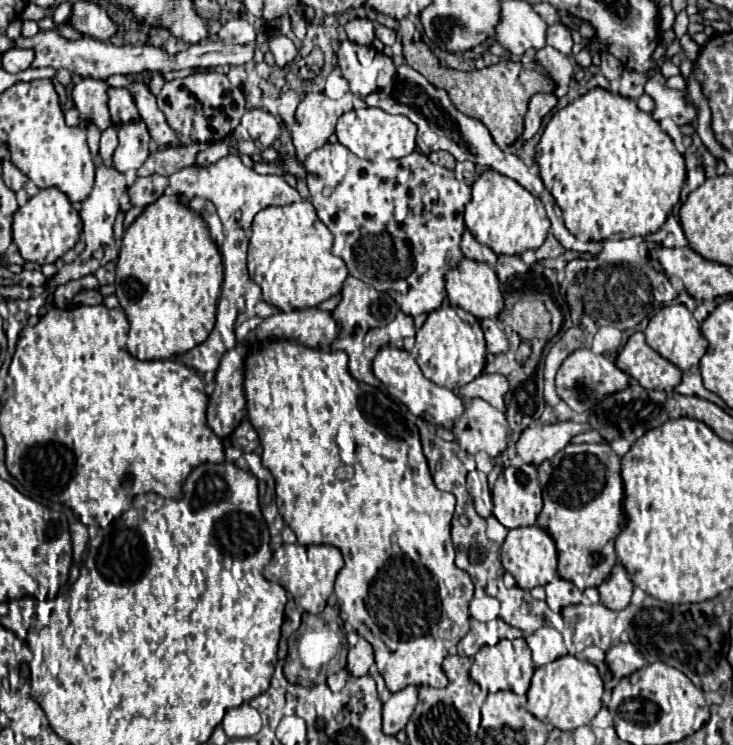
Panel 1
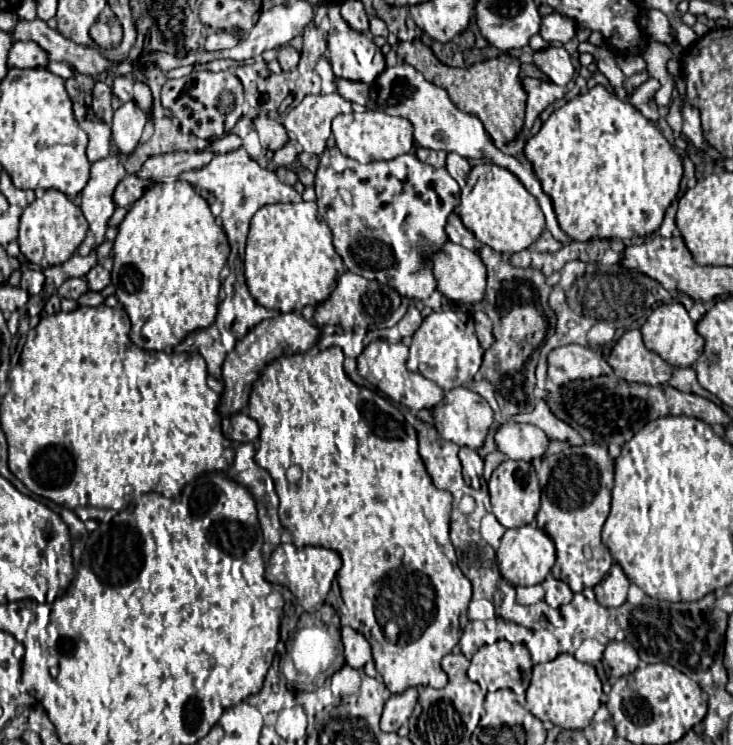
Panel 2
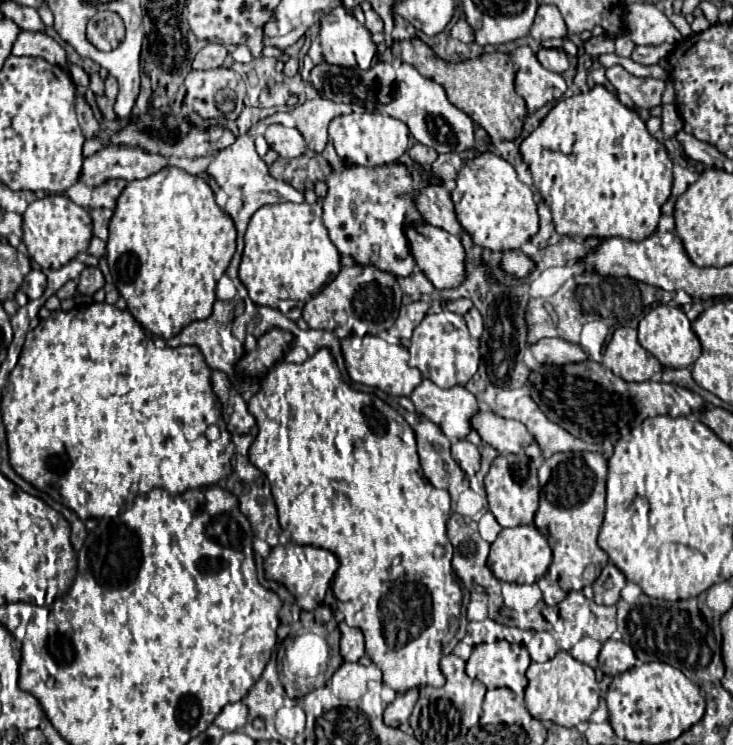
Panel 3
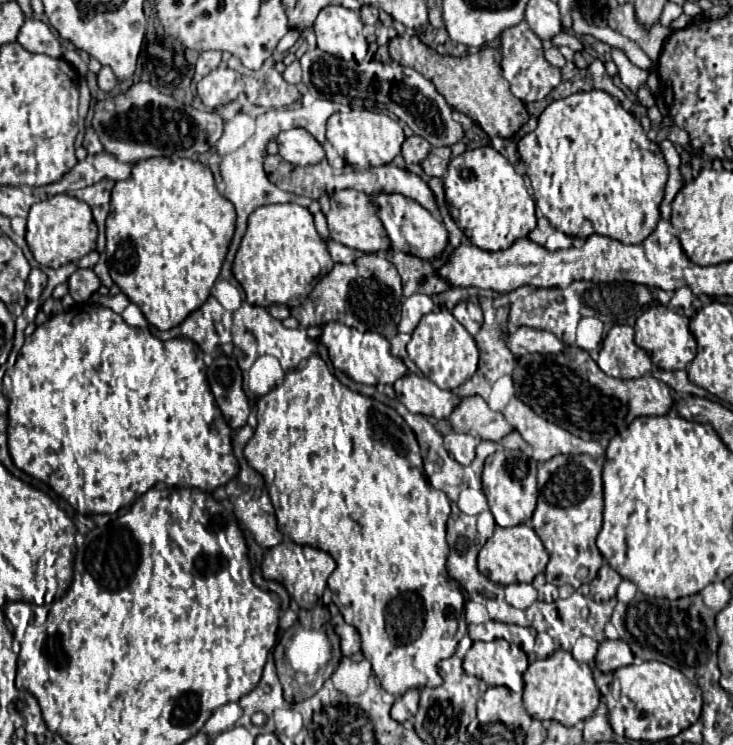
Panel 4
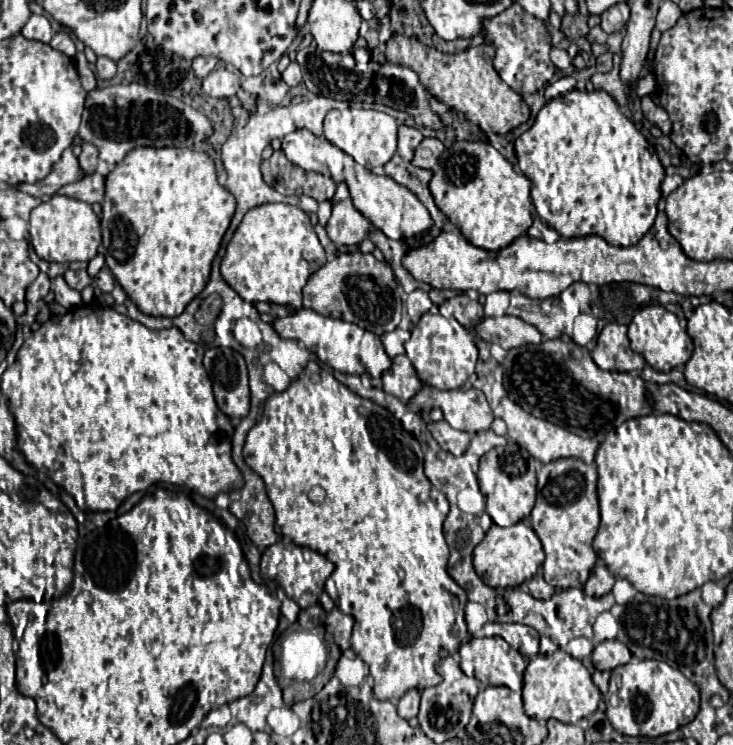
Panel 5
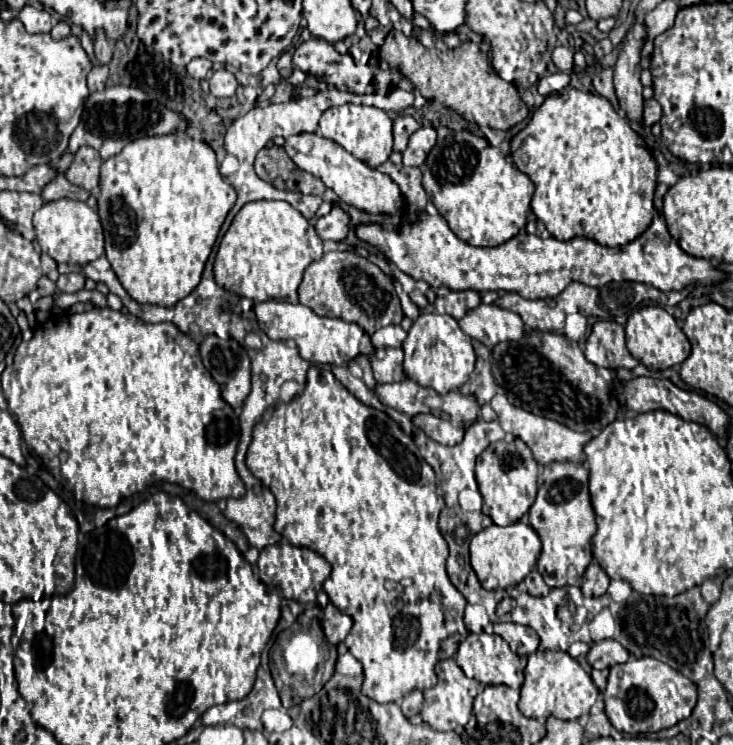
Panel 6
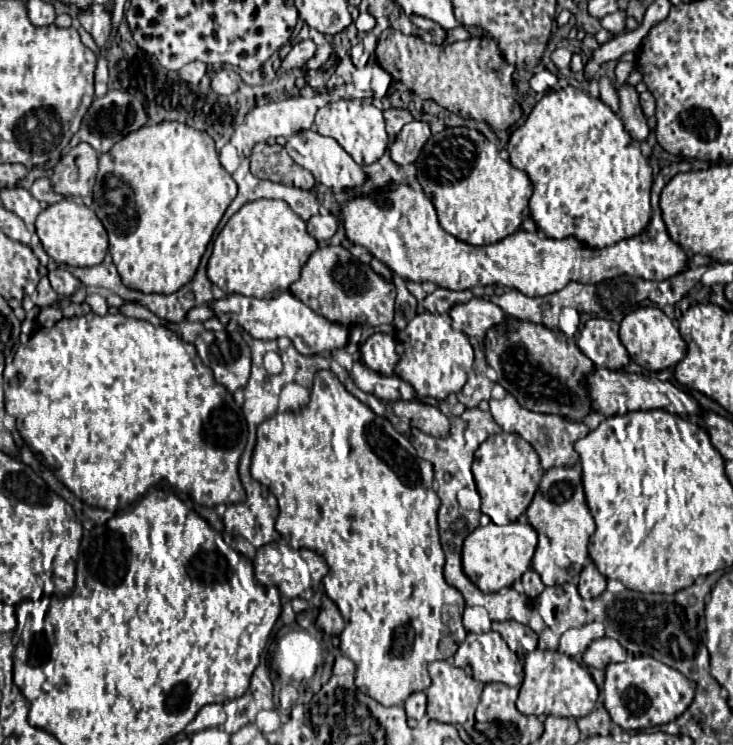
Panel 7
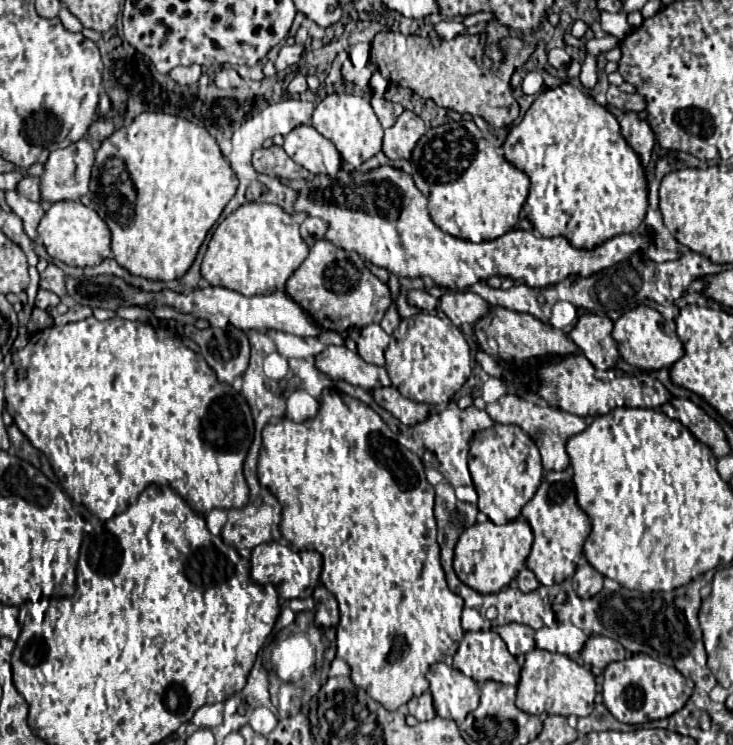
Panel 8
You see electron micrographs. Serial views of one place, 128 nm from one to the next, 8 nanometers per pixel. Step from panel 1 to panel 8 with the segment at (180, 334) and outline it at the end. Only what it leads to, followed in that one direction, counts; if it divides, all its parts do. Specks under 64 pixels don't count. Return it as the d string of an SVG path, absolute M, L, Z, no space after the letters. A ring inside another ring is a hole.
M142 112L130 124L102 140L94 156L90 180L92 206L112 232L116 262L134 276L164 282L182 278L188 272L208 230L220 218L224 206L236 194L236 188L238 178L208 130L182 116L162 112Z

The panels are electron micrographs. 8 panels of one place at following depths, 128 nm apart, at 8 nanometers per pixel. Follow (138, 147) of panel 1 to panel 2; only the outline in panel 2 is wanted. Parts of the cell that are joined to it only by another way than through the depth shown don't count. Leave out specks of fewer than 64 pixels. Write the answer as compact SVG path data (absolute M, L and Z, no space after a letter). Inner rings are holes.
M124 102L112 118L112 136L122 154L132 154L140 142L148 116L134 102Z

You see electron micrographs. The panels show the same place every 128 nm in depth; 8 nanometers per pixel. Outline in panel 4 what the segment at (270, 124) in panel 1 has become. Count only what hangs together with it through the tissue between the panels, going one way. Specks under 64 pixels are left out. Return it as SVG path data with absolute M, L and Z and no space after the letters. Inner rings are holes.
M304 128L280 132L276 136L276 142L280 146L278 154L294 166L312 166L322 162L326 156L324 146L318 144L318 140L314 140L314 136L310 136L310 132Z

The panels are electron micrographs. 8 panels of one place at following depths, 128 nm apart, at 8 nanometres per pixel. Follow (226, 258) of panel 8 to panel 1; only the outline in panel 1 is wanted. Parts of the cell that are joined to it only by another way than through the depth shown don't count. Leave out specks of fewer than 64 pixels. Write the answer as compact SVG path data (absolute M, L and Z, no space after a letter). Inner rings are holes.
M312 202L268 206L254 216L248 246L250 278L262 288L262 298L282 312L312 308L338 294L348 276L342 258L332 252L332 234L318 220Z

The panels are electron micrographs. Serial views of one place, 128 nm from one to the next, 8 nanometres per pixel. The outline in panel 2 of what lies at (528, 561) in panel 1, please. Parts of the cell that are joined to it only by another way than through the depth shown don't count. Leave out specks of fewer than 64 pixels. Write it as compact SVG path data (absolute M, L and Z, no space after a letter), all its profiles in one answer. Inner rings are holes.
M526 524L504 532L500 546L496 550L496 560L498 560L500 574L512 586L532 586L544 582L544 578L550 574L556 560L556 550L554 550L554 542L550 540L550 536L546 536L546 532L542 532L534 524Z

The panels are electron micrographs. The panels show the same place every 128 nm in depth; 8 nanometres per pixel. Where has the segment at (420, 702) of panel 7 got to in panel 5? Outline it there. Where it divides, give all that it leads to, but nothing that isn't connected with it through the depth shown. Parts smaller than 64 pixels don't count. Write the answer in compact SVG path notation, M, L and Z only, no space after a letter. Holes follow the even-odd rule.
M408 690L400 700L398 700L398 714L406 720L418 714L420 706L420 690Z

